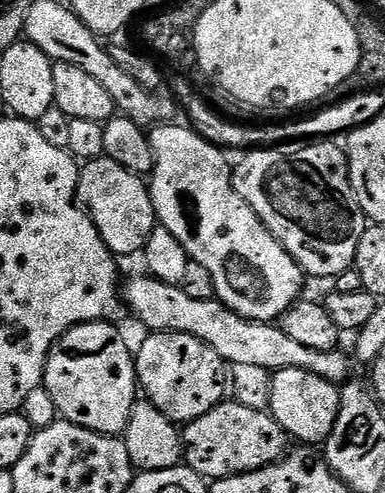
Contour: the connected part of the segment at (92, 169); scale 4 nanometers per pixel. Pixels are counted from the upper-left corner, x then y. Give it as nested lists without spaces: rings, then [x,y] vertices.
[[[105,157],[89,160],[79,170],[77,202],[96,225],[104,245],[108,245],[116,257],[134,255],[137,251],[139,254],[156,226],[154,202],[147,180]]]

